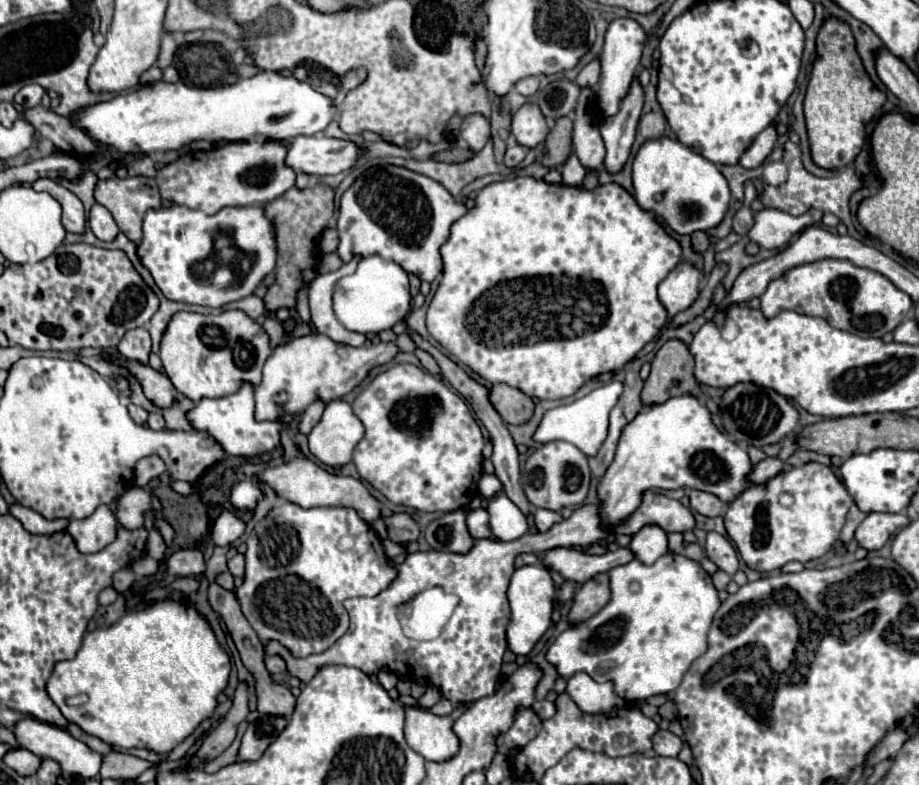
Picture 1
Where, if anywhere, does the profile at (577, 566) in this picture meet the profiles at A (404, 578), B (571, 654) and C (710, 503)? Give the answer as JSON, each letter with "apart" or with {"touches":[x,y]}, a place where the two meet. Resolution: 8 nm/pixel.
{"A":{"touches":[554,547]},"B":{"touches":[619,564]},"C":"apart"}

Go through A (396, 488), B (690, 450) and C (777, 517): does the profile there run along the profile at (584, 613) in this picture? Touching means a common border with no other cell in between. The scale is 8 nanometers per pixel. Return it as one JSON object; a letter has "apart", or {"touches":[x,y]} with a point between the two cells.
{"A":"apart","B":"apart","C":"apart"}

